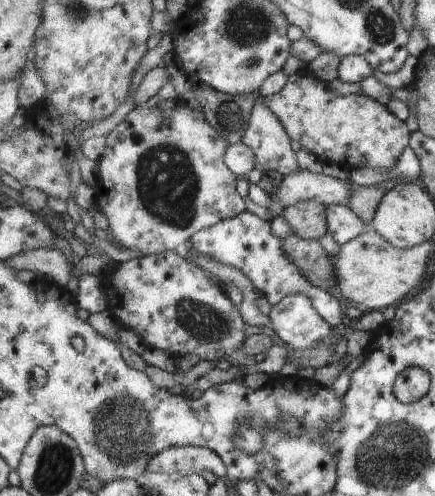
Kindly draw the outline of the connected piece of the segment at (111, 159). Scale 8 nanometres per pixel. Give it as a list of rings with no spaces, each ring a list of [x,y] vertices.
[[[179,103],[172,109],[158,109],[148,104],[143,104],[135,107],[129,114],[126,115],[124,121],[119,123],[107,136],[106,146],[99,153],[102,159],[99,159],[99,180],[96,184],[98,210],[104,214],[108,220],[108,228],[112,232],[113,239],[116,244],[123,246],[128,250],[139,251],[142,254],[156,255],[163,254],[167,251],[182,251],[183,244],[193,238],[194,232],[213,226],[216,222],[223,219],[233,218],[241,212],[245,211],[245,202],[243,198],[237,195],[235,191],[236,177],[234,173],[227,168],[225,163],[225,152],[229,146],[223,137],[218,136],[218,132],[214,126],[207,124],[205,117],[199,110],[191,110],[187,108],[187,104]]]

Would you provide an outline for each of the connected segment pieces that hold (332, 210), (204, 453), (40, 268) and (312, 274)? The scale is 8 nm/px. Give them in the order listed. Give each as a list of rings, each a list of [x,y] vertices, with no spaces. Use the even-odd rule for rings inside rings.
[[[325,205],[326,232],[337,244],[345,244],[361,232],[370,229],[368,224],[359,220],[345,205]]]
[[[179,447],[168,448],[165,452],[157,454],[149,462],[149,471],[161,474],[195,474],[202,470],[213,473],[217,478],[226,475],[225,467],[219,457],[211,450],[203,447]]]
[[[54,248],[25,250],[23,254],[9,258],[6,262],[17,270],[31,270],[38,277],[47,276],[52,282],[64,289],[69,282],[69,273],[73,268],[73,264],[67,260],[61,250]]]
[[[288,235],[281,238],[279,242],[283,254],[287,260],[291,260],[301,276],[321,290],[328,293],[335,293],[332,286],[333,270],[331,270],[331,257],[328,256],[318,241],[305,240],[295,235]]]

